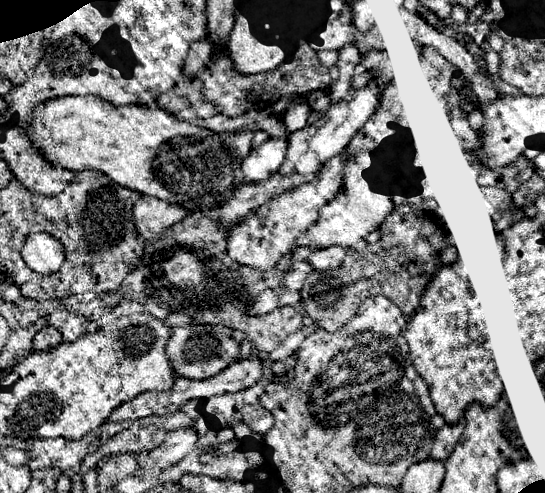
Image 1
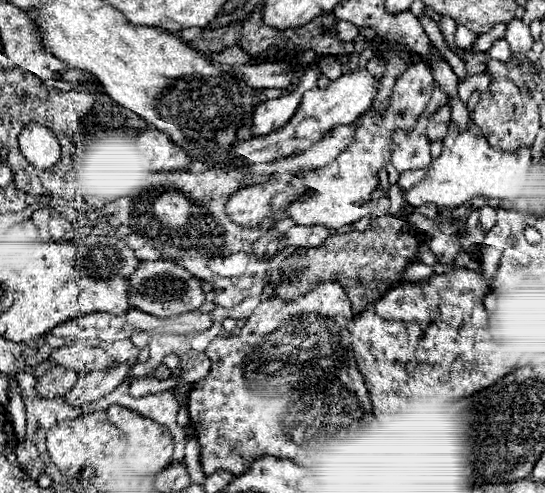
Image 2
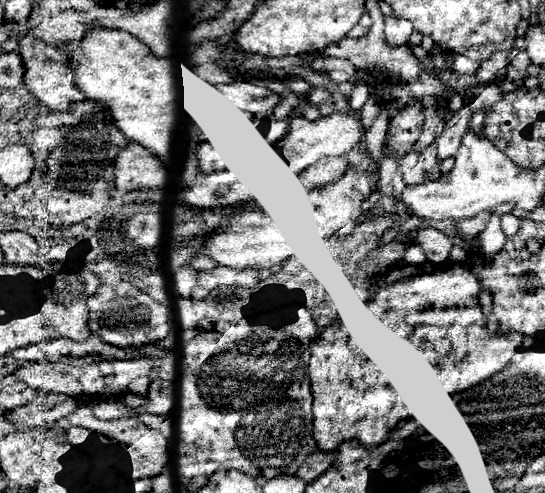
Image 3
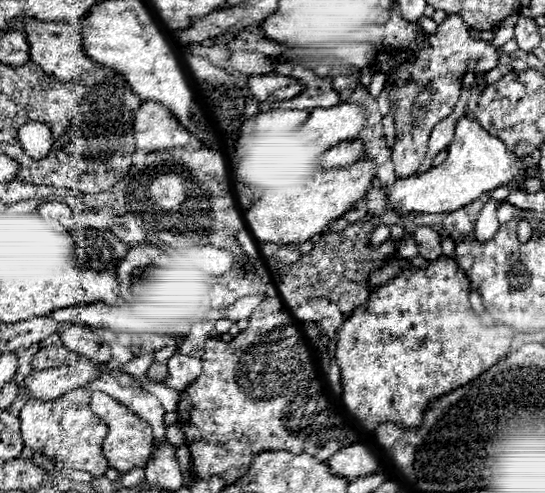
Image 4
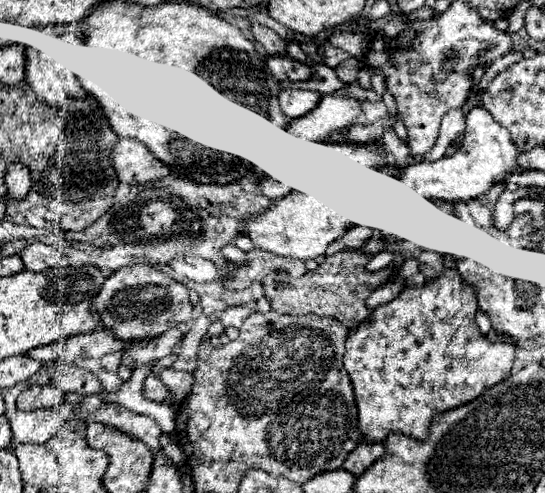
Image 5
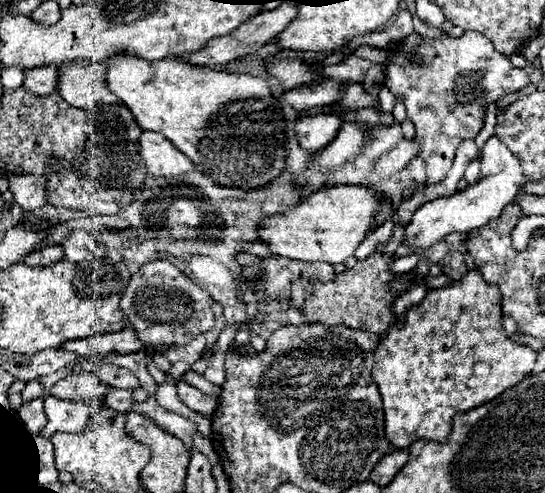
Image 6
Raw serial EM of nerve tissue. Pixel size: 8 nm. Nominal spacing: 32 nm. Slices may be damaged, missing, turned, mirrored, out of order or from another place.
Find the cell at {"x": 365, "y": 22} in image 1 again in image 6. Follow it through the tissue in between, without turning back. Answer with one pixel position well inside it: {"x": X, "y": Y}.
{"x": 431, "y": 15}

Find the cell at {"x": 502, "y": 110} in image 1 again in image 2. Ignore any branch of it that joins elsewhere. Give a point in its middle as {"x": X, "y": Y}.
{"x": 468, "y": 166}

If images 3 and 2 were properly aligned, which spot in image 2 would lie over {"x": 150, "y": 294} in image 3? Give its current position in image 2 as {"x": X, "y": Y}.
{"x": 187, "y": 268}

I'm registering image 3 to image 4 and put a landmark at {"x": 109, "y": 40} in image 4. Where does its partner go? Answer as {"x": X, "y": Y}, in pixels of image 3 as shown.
{"x": 102, "y": 73}

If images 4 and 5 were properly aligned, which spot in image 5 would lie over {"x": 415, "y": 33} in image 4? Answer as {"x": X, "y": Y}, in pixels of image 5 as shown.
{"x": 415, "y": 25}

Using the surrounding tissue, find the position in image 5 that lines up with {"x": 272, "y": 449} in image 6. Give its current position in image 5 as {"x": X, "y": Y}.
{"x": 239, "y": 436}

